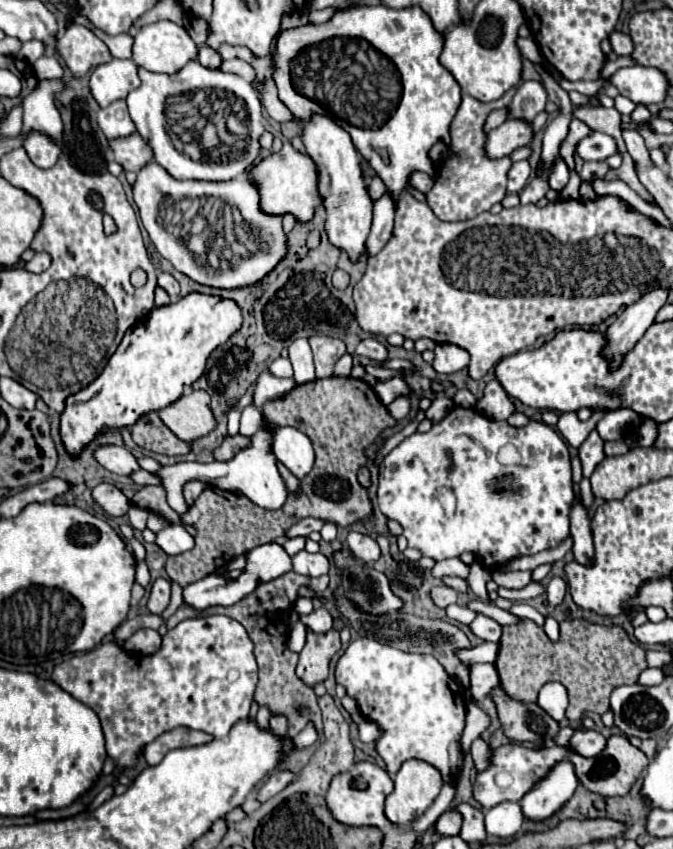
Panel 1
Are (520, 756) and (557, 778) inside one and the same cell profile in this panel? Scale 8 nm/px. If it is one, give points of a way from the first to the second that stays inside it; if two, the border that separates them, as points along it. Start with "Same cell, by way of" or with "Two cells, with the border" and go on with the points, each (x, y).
Two cells, with the border (519, 802), (560, 761), (569, 760)

